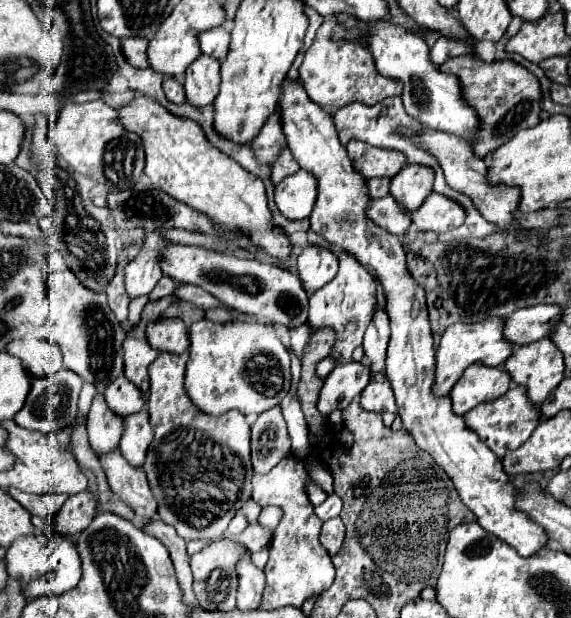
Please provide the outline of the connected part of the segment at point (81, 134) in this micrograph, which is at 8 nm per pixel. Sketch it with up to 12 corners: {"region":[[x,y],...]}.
{"region":[[104,100],[68,102],[54,128],[58,154],[104,182],[106,144],[130,132]]}

